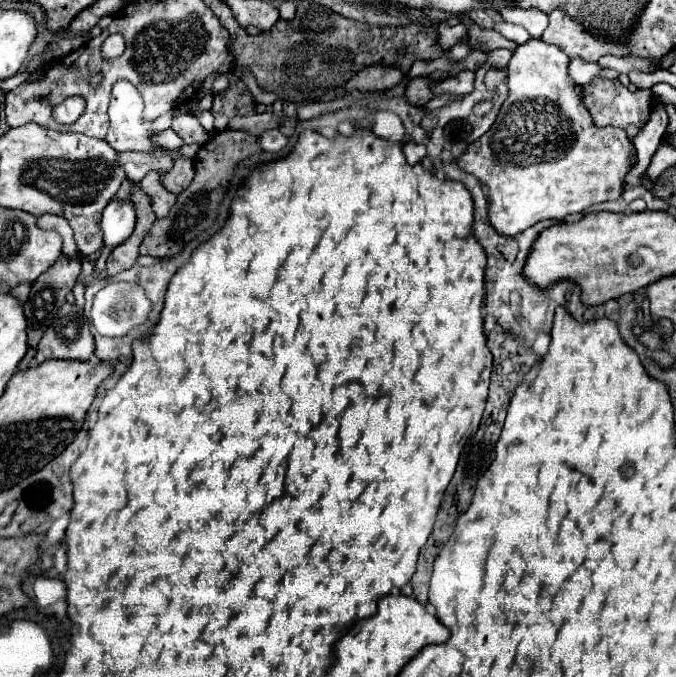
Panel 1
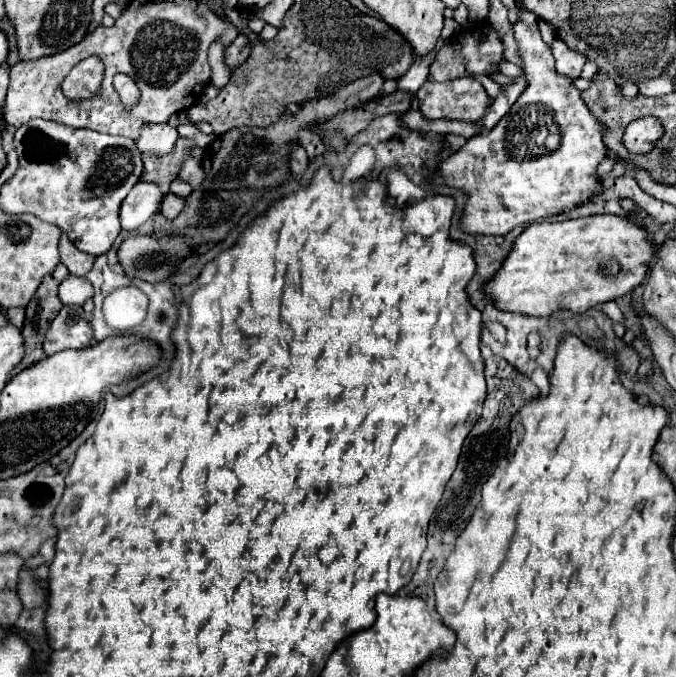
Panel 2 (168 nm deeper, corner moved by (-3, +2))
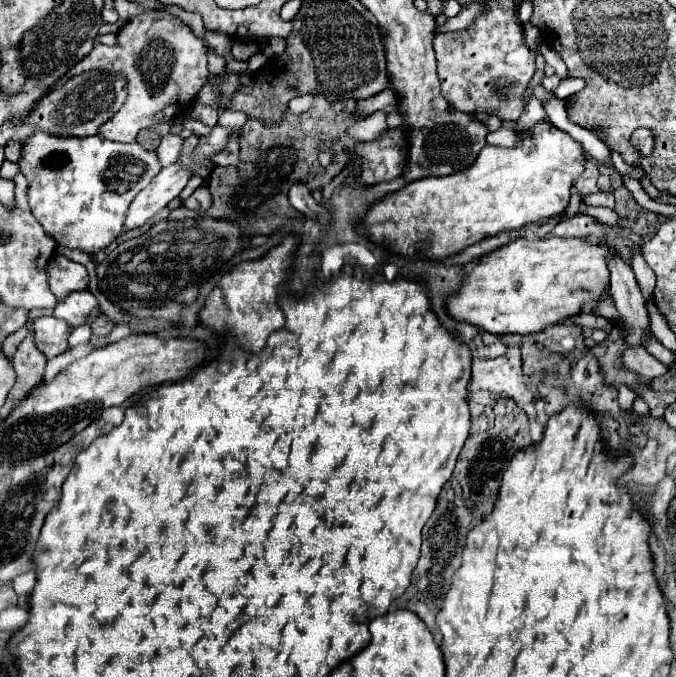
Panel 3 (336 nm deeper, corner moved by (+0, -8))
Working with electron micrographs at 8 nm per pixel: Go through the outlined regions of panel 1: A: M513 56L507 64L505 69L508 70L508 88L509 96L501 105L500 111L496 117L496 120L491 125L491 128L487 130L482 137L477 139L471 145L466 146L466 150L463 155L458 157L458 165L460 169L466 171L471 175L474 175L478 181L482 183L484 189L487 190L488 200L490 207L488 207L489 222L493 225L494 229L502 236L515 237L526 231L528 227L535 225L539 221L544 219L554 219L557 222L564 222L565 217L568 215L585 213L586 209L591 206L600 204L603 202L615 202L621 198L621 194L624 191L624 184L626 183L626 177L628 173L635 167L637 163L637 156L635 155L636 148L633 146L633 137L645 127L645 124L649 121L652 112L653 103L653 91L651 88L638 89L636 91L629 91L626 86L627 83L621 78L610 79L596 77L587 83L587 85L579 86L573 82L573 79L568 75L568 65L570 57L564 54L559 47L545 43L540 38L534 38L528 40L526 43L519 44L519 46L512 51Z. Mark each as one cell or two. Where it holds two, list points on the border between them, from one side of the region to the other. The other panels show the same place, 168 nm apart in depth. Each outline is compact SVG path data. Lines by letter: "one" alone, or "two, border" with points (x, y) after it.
A: two, border (582, 87), (582, 103), (592, 121), (600, 127), (619, 126), (631, 140)

